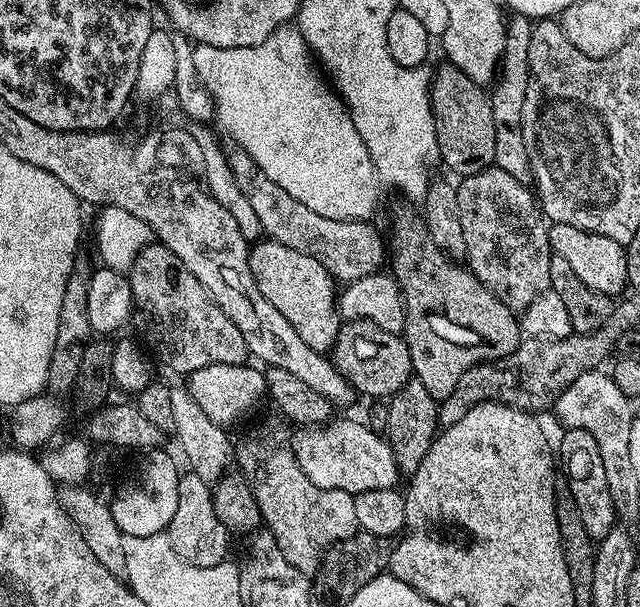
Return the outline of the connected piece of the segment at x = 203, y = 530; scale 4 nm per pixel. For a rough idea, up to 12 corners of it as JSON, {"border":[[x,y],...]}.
{"border":[[180,475],[165,535],[187,564],[228,559],[212,485]]}

